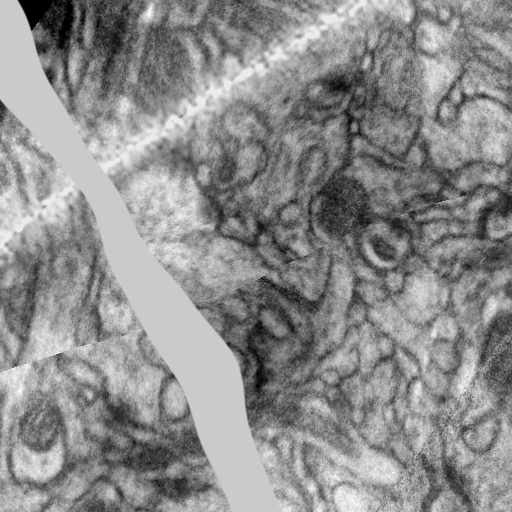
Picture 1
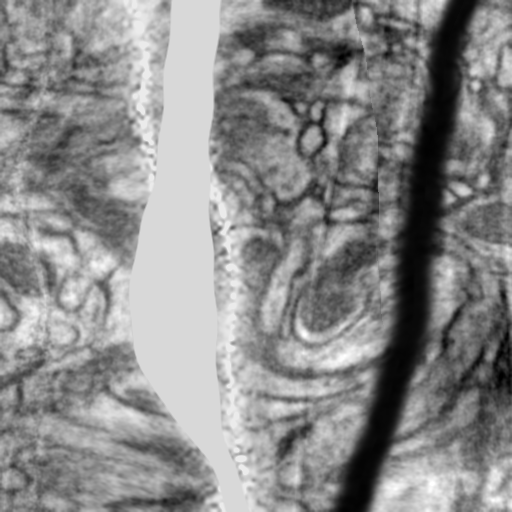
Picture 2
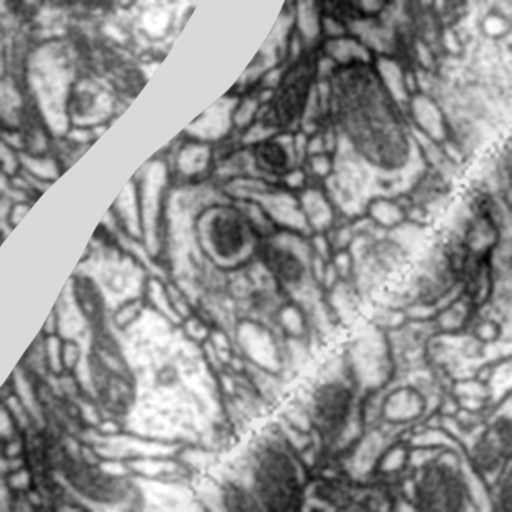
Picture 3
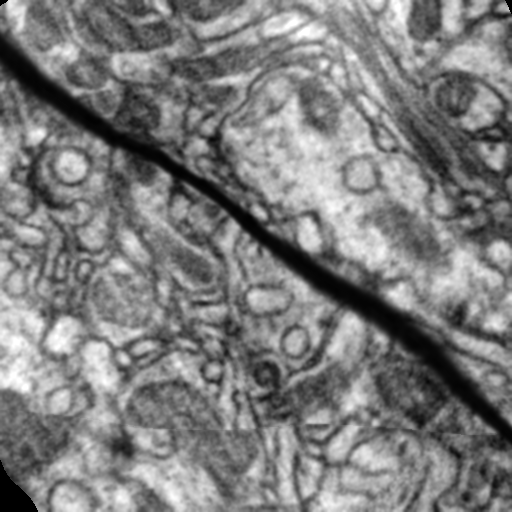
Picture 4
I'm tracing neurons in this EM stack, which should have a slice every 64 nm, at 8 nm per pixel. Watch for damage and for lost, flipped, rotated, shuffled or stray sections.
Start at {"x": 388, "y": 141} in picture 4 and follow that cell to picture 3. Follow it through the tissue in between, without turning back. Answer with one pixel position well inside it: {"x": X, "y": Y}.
{"x": 69, "y": 351}

